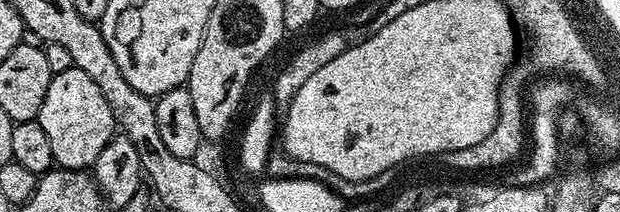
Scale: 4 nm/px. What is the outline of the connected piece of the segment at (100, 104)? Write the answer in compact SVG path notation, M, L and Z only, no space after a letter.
M79 67L67 68L67 72L54 74L51 84L47 84L47 96L43 108L39 108L36 122L41 125L51 143L51 156L54 163L63 170L88 171L95 164L99 152L115 136L115 123L103 92L87 72Z

